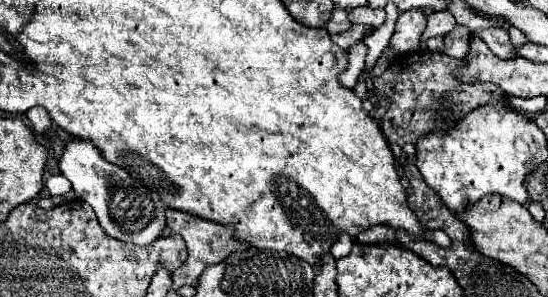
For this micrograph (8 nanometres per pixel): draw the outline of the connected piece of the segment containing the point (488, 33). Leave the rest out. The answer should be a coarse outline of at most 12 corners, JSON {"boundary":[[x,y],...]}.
{"boundary":[[505,28],[473,30],[493,54],[511,58],[513,44]]}

